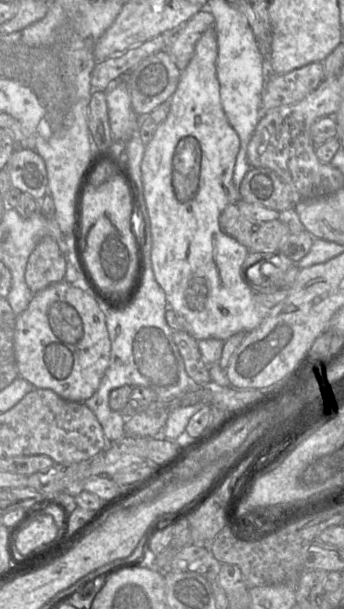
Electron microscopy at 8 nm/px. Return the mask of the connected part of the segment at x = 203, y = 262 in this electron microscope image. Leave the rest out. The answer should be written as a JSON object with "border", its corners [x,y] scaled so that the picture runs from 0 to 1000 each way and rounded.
{"border":[[[608,46],[573,67],[552,102],[526,118],[515,144],[491,163],[491,186],[422,238],[410,266],[419,328],[439,366],[439,430],[451,458],[480,479],[488,504],[535,522],[541,545],[573,560],[610,555],[657,560],[692,545],[730,545],[788,507],[741,494],[735,476],[701,455],[721,409],[648,383],[637,371],[642,348],[666,333],[686,333],[677,281],[698,232],[642,172],[631,95],[628,53]]]}

